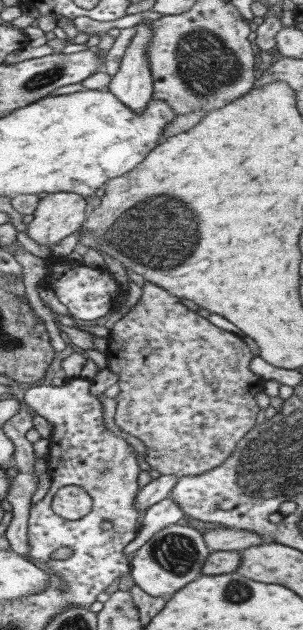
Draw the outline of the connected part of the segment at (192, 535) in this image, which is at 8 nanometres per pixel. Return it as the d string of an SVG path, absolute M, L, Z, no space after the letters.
M171 524L165 526L161 531L155 533L149 541L145 542L135 553L135 556L130 560L130 573L135 581L135 585L140 587L148 595L153 597L169 597L175 591L179 591L183 585L195 581L201 573L201 567L207 561L211 549L204 541L204 535L191 525Z

